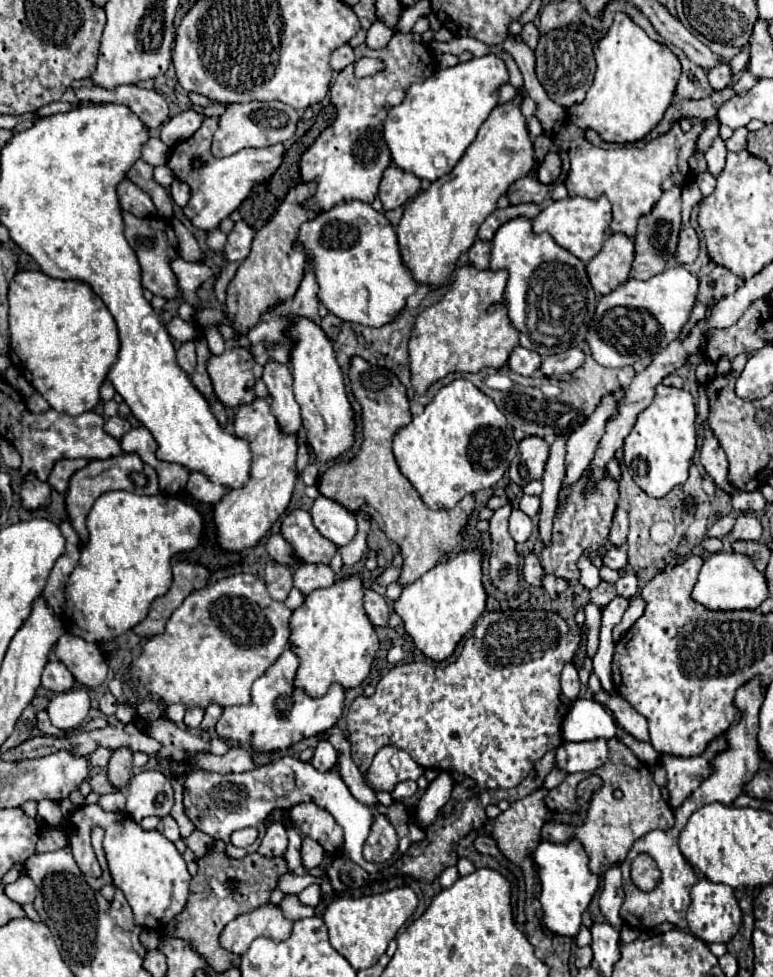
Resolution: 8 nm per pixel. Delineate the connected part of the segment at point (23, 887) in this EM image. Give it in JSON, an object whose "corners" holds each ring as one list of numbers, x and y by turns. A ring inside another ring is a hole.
{"corners":[[20,877,20,879,16,879,14,883,10,883,10,885,6,885,4,887,4,893,12,899,12,901,16,901,16,903,32,903,34,901,34,897,36,897,36,887,34,887,34,881,30,879,30,877]]}

